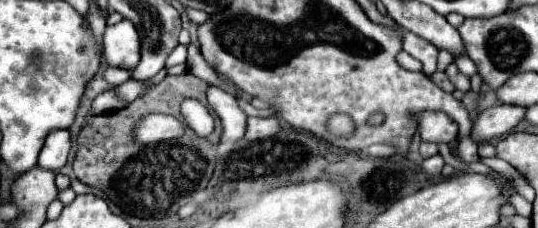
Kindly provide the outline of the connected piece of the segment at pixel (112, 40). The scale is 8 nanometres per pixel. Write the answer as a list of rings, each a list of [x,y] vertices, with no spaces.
[[[130,19],[106,27],[102,55],[112,67],[134,69],[140,61],[140,37]]]

